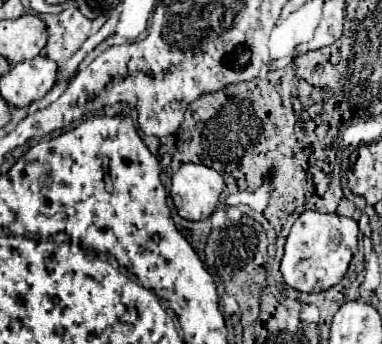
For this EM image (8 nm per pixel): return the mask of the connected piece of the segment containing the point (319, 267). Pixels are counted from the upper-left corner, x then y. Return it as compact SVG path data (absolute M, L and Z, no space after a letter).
M304 211L292 225L286 239L280 271L286 285L304 293L318 293L336 285L358 249L358 223L350 217L328 215L320 211Z

